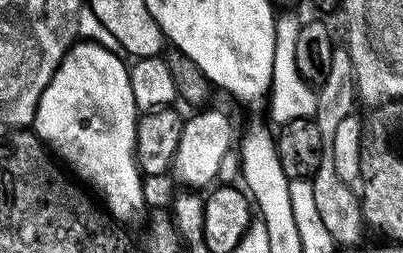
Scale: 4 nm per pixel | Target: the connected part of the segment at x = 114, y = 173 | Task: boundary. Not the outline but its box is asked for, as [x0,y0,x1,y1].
[31,40,146,222]

